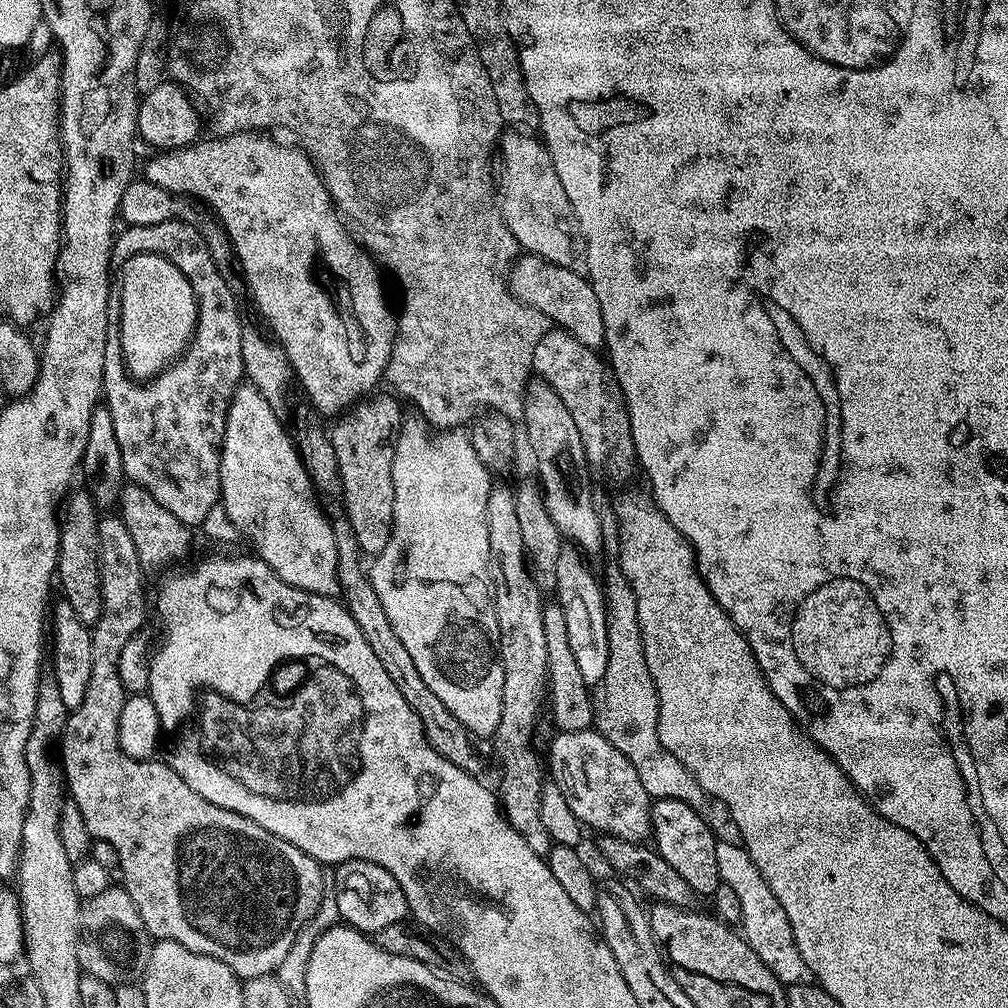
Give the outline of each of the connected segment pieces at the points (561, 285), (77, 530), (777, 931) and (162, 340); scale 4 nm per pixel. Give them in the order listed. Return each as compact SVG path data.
M524 254L513 265L510 287L518 300L538 310L557 329L578 338L582 346L595 350L604 348L606 326L602 322L602 306L598 306L598 294L594 294L587 275L546 262L540 256Z
M87 490L69 491L59 509L60 541L58 542L58 562L55 575L58 577L58 588L61 588L63 599L70 602L74 614L82 618L89 626L98 622L102 614L102 586L100 585L100 539L98 522L100 516L91 492Z
M717 843L718 874L723 884L730 886L742 906L742 918L738 925L744 941L762 958L762 966L774 974L780 983L810 984L814 977L810 966L806 966L806 958L802 958L802 950L794 942L794 934L790 930L790 918L786 918L786 910L782 910L782 902L774 898L774 890L766 886L766 878L762 878L762 870L754 866L754 858L740 844Z
M156 252L132 255L121 265L120 341L124 364L138 382L148 382L178 361L196 335L196 292L171 259Z

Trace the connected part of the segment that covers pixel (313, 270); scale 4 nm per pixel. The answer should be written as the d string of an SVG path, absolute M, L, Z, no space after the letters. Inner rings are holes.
M236 132L232 136L222 136L219 138L197 139L196 143L188 145L186 148L175 148L169 152L160 150L144 164L143 179L149 180L154 186L162 186L162 190L173 194L189 192L192 196L198 196L205 200L210 207L216 211L218 219L224 223L227 239L232 245L235 259L240 260L240 268L244 271L244 280L248 283L248 288L252 291L252 298L256 302L257 308L264 315L269 326L276 331L275 339L284 353L288 356L288 362L292 366L295 379L300 379L304 386L304 392L312 402L311 407L319 412L321 417L339 417L348 411L353 404L365 399L373 391L376 383L385 379L390 362L392 347L398 335L398 316L390 305L384 301L384 288L380 285L381 273L377 265L351 235L344 233L345 221L342 219L337 207L332 202L332 195L328 192L328 187L320 178L316 171L316 165L304 155L303 151L295 147L283 148L280 144L275 144L272 140L267 140L267 135L255 132Z

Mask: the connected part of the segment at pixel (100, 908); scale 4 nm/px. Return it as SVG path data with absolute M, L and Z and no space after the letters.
M110 886L102 890L102 894L94 894L94 898L83 901L78 914L78 962L81 969L113 986L135 981L143 973L154 943L148 934L145 917L140 917L137 897L129 892Z

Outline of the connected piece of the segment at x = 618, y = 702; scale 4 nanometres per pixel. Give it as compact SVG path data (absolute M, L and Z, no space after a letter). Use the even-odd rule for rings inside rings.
M611 507L599 509L600 525L604 531L603 551L608 552L609 564L602 572L602 591L604 593L604 613L606 614L606 638L608 639L608 661L606 674L602 681L604 701L599 701L594 716L595 727L614 745L638 770L640 777L648 785L649 797L661 800L674 798L686 802L686 806L703 809L706 794L700 783L662 746L658 738L658 690L650 678L650 666L646 666L646 654L642 646L642 630L638 622L638 598L634 598L634 586L620 569L620 520Z

